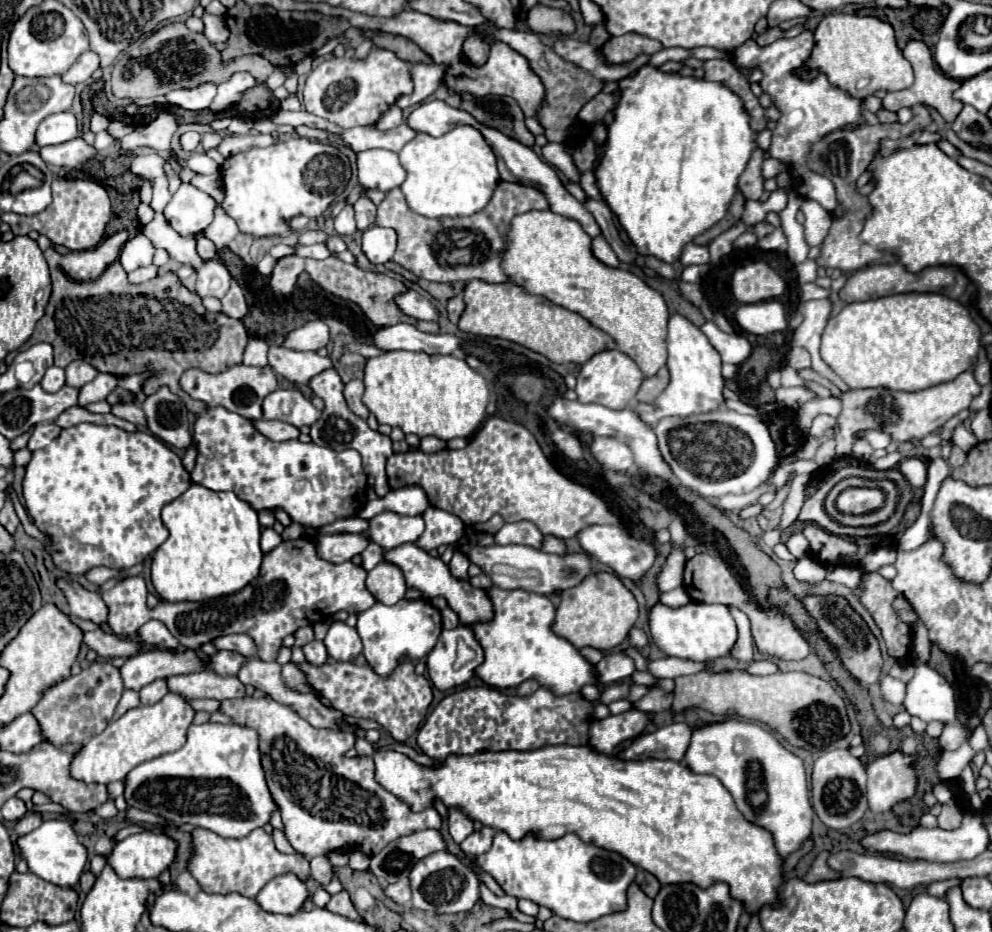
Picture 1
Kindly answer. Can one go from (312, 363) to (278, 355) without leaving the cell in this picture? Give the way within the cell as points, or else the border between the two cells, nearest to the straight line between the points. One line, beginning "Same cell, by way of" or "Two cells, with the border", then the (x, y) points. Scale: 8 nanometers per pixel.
Same cell, by way of (295, 360)

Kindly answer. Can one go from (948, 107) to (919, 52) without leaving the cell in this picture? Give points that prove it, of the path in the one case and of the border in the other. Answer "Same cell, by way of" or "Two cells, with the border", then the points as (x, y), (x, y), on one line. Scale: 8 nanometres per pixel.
Same cell, by way of (931, 80)

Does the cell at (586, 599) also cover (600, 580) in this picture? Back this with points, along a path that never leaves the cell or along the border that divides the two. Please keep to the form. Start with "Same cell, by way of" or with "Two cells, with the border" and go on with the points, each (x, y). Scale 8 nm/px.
Same cell, by way of (589, 588)

